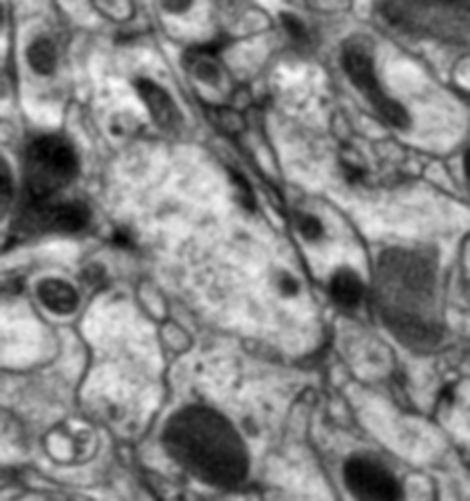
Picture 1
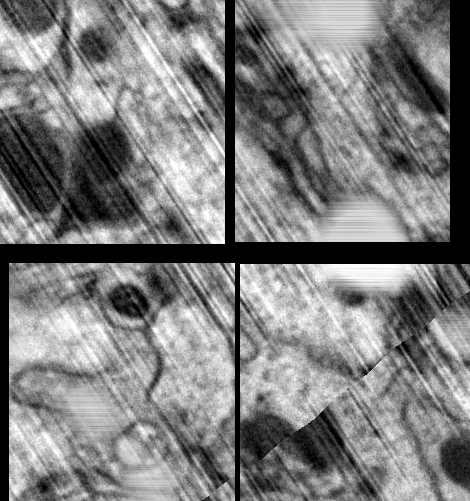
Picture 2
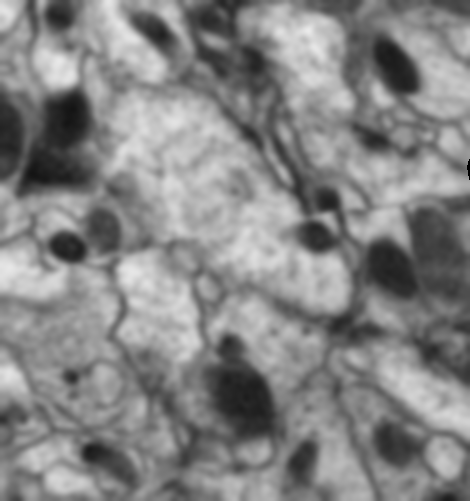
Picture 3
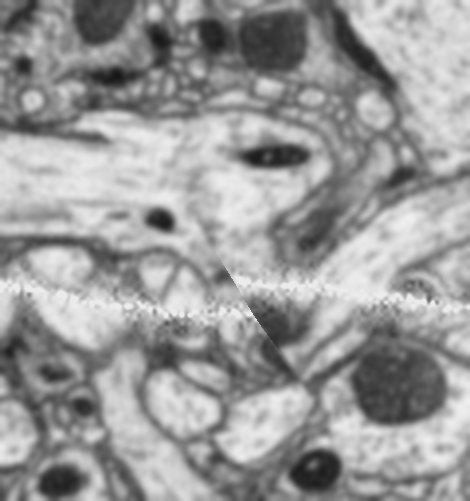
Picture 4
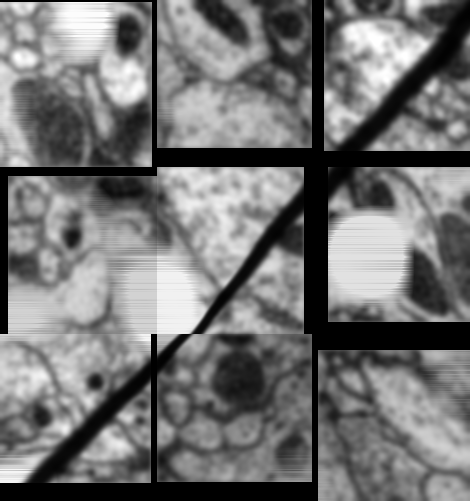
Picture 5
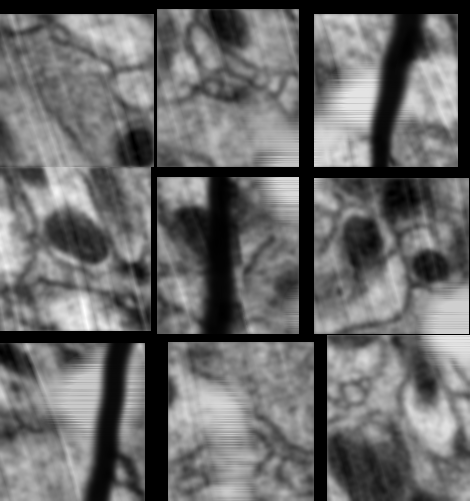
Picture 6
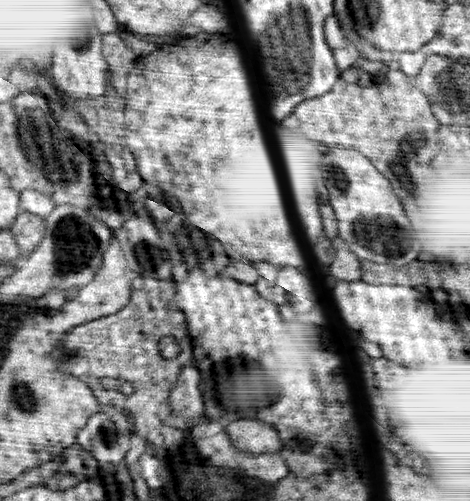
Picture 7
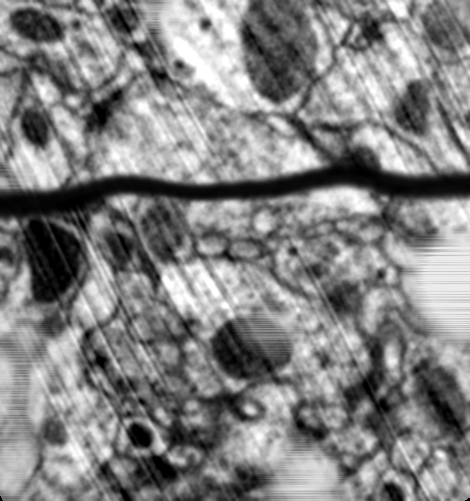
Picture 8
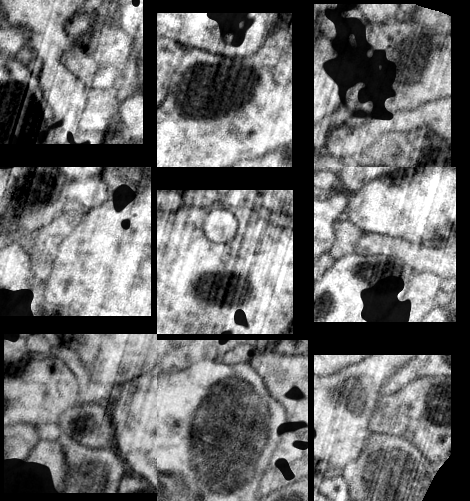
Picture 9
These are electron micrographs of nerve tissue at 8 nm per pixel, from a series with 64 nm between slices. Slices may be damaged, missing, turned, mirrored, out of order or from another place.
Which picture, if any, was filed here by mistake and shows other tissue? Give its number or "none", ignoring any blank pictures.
4

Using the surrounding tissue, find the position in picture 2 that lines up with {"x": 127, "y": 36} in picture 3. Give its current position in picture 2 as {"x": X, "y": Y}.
{"x": 161, "y": 70}

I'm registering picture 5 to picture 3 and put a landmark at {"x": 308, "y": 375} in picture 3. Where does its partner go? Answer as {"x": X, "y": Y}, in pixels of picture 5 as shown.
{"x": 303, "y": 360}

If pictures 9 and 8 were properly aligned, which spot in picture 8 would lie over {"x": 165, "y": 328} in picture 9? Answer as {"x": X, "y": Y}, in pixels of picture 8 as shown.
{"x": 218, "y": 164}

